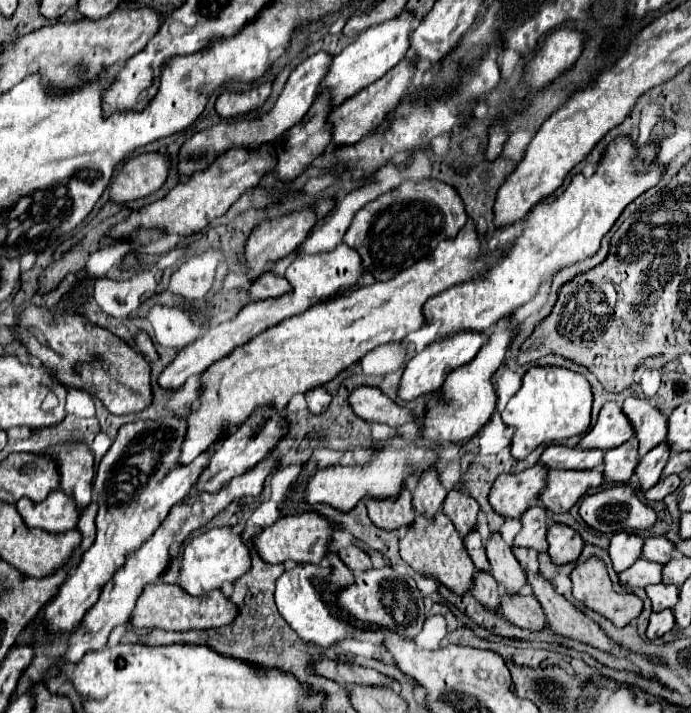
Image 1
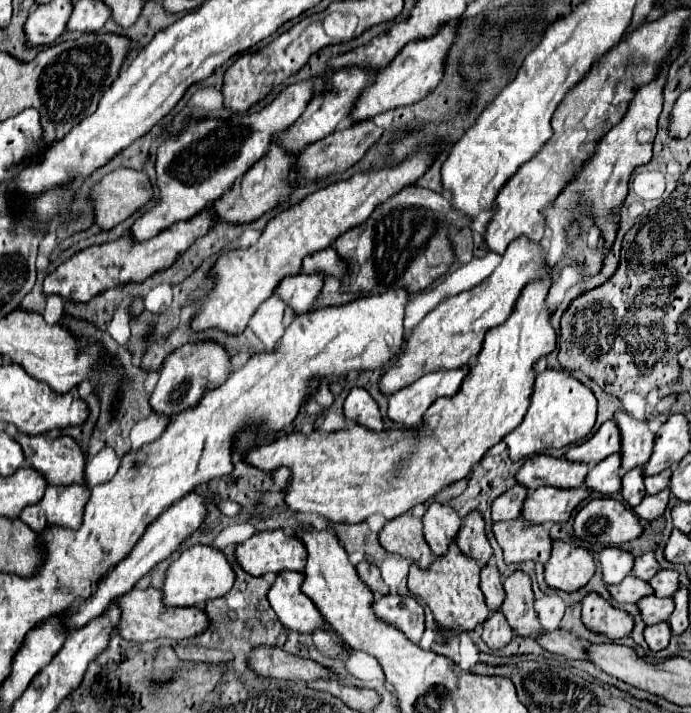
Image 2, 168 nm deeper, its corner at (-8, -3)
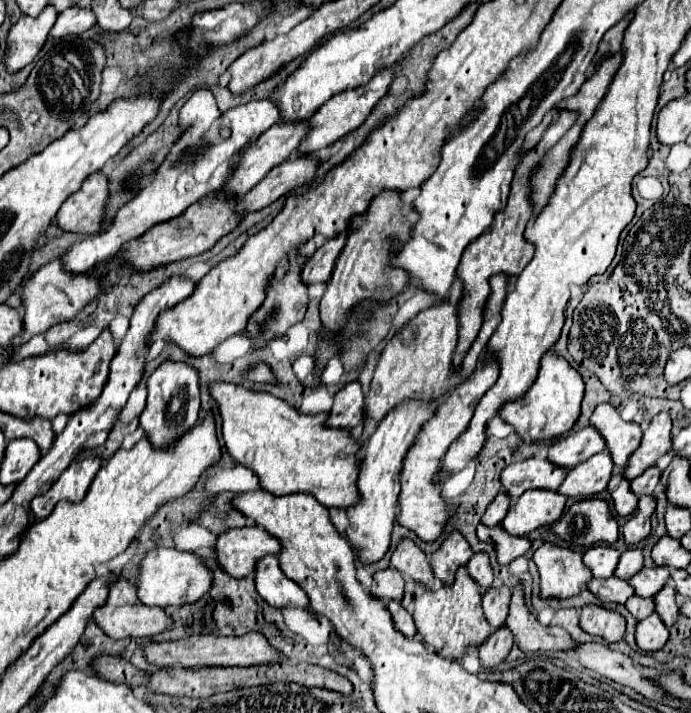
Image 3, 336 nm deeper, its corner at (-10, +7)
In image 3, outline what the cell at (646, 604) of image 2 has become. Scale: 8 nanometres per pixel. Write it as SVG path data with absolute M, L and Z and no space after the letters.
M631 596L631 598L625 602L625 608L633 614L633 618L635 618L635 620L643 620L643 618L647 618L649 614L653 614L655 604L653 604L653 598L639 598L639 596Z

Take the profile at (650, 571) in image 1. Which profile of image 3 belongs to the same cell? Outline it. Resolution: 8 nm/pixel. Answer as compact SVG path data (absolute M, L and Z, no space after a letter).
M611 576L607 580L593 578L593 580L589 580L587 590L591 590L605 604L625 604L625 600L633 594L631 586L625 580L615 578L615 576Z

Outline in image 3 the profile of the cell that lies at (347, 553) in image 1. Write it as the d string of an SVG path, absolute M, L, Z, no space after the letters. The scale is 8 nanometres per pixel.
M387 568L375 574L371 584L371 596L377 600L403 600L403 578L397 570Z

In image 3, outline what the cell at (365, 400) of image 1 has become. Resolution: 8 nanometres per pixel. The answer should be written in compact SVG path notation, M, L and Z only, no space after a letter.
M359 382L345 384L337 394L335 394L335 404L329 412L327 418L327 428L353 428L363 422L363 388Z

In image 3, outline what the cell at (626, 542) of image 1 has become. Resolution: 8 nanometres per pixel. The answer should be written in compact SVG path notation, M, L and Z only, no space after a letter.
M607 544L591 546L583 552L583 564L591 570L593 578L611 578L619 562L619 550Z

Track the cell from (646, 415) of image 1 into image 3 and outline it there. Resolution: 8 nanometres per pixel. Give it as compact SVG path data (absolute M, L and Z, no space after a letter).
M599 404L589 418L591 426L603 434L605 450L611 454L615 468L623 468L639 446L643 428L635 422L623 422L619 410L611 404Z

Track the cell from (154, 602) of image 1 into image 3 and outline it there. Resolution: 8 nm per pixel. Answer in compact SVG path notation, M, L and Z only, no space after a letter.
M123 576L117 582L109 584L109 596L107 596L105 604L93 612L93 620L113 640L121 640L121 638L129 638L129 636L147 638L147 636L155 636L155 634L161 634L171 628L171 618L165 614L165 610L141 604L137 600L137 586L131 586Z

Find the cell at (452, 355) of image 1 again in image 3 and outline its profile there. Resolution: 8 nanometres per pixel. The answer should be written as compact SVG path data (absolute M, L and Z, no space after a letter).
M407 400L399 404L399 408L391 410L381 424L377 426L375 434L369 438L365 446L363 460L359 464L357 476L357 490L359 502L347 508L349 524L345 528L345 538L359 554L361 564L379 562L391 546L391 532L395 522L395 504L399 494L399 470L403 464L403 454L415 442L421 426L433 416L433 408L437 402L421 402L421 400Z

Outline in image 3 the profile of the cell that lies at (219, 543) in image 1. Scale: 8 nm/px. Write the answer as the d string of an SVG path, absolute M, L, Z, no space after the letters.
M153 548L145 554L139 564L137 576L137 598L147 606L183 606L197 602L211 588L211 572L191 552L177 552L175 548Z

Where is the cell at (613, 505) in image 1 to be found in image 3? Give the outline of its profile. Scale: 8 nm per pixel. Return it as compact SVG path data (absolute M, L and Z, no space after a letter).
M587 498L569 506L563 516L549 528L569 548L615 544L617 542L617 518L609 504L601 498Z

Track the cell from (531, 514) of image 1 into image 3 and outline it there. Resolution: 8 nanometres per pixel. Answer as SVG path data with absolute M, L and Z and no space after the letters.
M479 524L479 528L477 528L477 538L479 538L481 542L489 542L489 544L495 546L497 562L499 562L499 564L509 564L511 560L523 556L523 554L531 548L531 542L529 542L527 538L511 536L511 534L507 534L501 526L487 528L487 526Z

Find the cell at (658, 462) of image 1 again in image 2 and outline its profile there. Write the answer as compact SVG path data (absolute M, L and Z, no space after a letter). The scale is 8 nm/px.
M643 466L639 468L633 468L629 470L625 476L623 476L623 488L621 488L621 494L623 494L623 500L629 504L629 506L637 506L643 496L645 496L645 486L643 486L643 480L645 476L641 474Z

